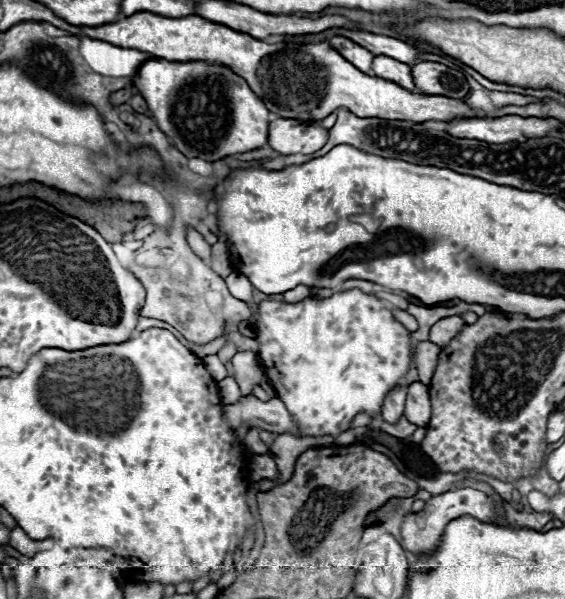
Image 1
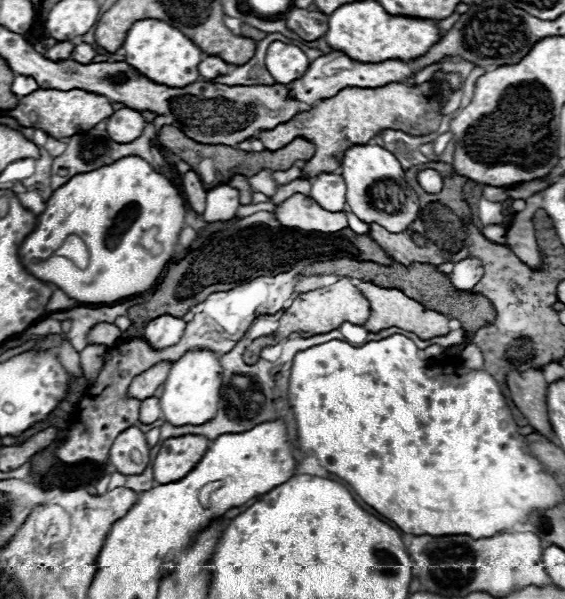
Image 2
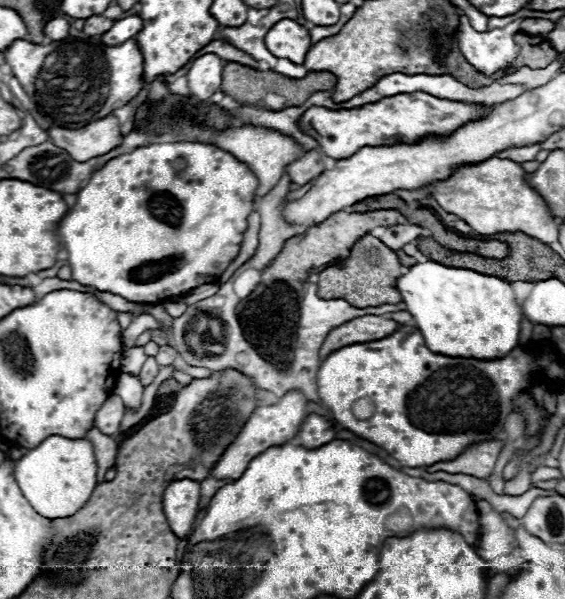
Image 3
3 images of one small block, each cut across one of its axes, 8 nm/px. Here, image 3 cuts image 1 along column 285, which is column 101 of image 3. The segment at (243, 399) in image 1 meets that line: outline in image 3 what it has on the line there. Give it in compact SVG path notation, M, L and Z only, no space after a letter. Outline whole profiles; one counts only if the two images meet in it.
M116 394L108 396L106 402L102 404L102 408L94 416L94 428L98 428L102 434L108 434L108 436L116 434L120 428L124 412L126 410L124 410L122 400Z

